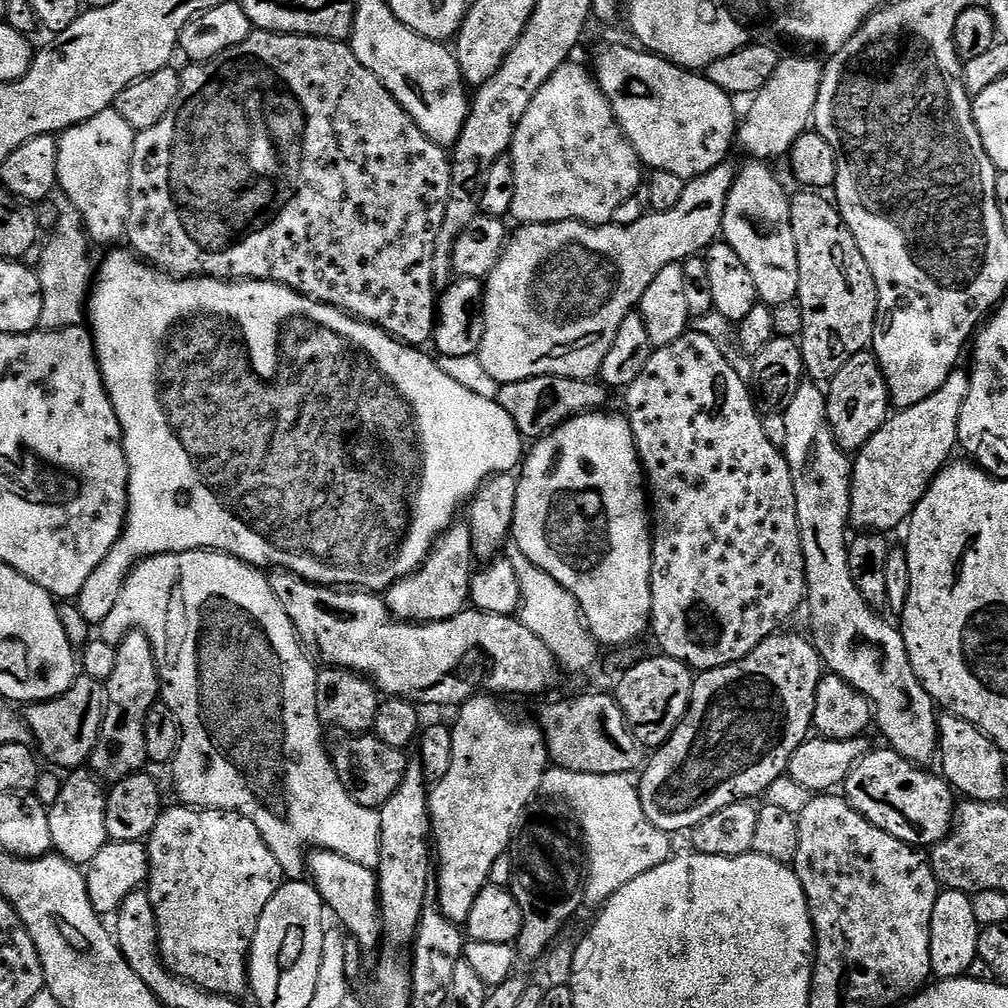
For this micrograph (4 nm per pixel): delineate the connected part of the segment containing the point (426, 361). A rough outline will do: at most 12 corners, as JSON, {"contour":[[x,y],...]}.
{"contour":[[99,261],[140,561],[383,594],[499,399],[269,280]]}

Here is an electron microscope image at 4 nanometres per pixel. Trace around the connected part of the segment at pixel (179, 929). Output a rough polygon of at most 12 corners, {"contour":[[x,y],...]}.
{"contour":[[165,807],[146,891],[169,972],[247,997],[286,883],[237,812]]}

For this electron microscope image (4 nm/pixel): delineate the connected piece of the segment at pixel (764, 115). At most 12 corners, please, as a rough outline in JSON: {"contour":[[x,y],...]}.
{"contour":[[781,59],[738,128],[756,162],[813,123],[824,64]]}

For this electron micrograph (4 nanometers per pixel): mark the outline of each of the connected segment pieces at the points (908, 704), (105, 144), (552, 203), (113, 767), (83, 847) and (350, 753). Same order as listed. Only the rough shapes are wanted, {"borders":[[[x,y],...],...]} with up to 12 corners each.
{"borders":[[[828,398],[782,413],[823,667],[887,747],[938,756],[938,705],[848,565],[853,461]],[[114,109],[59,135],[59,189],[93,243],[127,233],[135,132]],[[558,66],[510,149],[521,225],[611,224],[642,165],[595,75]],[[128,632],[106,681],[91,771],[109,785],[149,763],[161,699],[150,638]],[[69,771],[48,809],[55,855],[86,866],[110,842],[108,793]],[[375,734],[330,752],[342,786],[379,809],[402,786],[409,757]]]}

